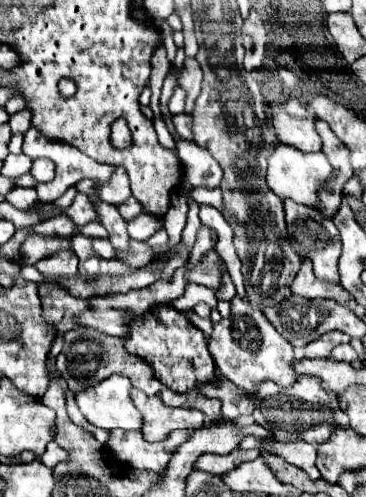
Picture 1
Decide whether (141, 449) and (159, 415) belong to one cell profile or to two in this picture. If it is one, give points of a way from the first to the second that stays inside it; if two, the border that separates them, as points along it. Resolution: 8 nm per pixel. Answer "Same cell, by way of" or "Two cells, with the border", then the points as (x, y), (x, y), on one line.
Two cells, with the border (140, 430), (141, 434), (143, 434), (147, 442), (165, 441), (175, 430), (193, 430)

